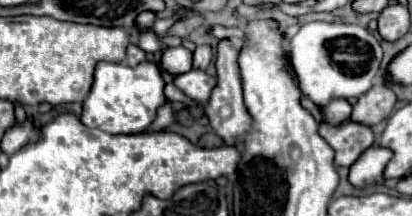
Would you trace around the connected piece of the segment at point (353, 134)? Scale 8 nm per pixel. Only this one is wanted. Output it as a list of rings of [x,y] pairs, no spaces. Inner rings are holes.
[[[302,96],[300,104],[316,118],[318,122],[318,134],[332,146],[332,150],[336,152],[334,164],[336,166],[350,166],[368,146],[374,144],[374,134],[370,126],[346,120],[338,126],[328,124],[322,118],[322,110],[320,106],[316,106],[310,98]]]

